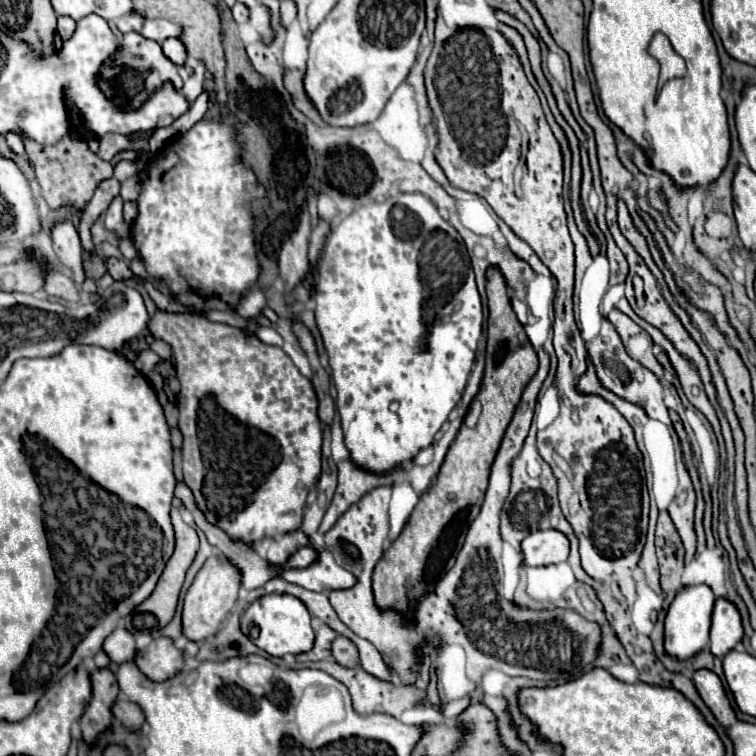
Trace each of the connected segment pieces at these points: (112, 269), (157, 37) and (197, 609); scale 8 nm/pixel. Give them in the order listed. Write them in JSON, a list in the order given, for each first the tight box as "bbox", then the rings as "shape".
[{"bbox":[107,257,133,281],"shape":[[[109,257],[109,259],[107,259],[107,269],[109,269],[109,275],[111,275],[115,281],[131,279],[131,277],[133,277],[133,273],[129,271],[129,267],[127,267],[121,259],[115,259],[115,257]]]},{"bbox":[139,19,181,43],"shape":[[[145,19],[143,27],[139,29],[139,35],[157,43],[163,43],[167,37],[179,37],[179,33],[181,33],[181,27],[165,19]]]},{"bbox":[183,559,241,643],"shape":[[[209,559],[201,571],[197,573],[193,585],[189,587],[183,603],[183,635],[195,643],[211,637],[217,633],[221,621],[227,617],[227,613],[233,609],[237,601],[237,591],[239,591],[241,575],[239,571],[227,563],[227,559]]]}]

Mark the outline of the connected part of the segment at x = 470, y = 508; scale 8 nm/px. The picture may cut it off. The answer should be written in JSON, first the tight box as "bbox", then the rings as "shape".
{"bbox":[373,269,539,615],"shape":[[[497,269],[487,271],[487,305],[489,337],[485,375],[477,393],[477,399],[483,405],[479,421],[473,429],[461,425],[435,483],[427,493],[421,495],[401,535],[391,543],[381,561],[375,565],[373,595],[379,609],[395,609],[405,615],[409,607],[415,609],[419,597],[423,597],[423,593],[431,593],[431,589],[435,589],[439,583],[439,577],[443,577],[443,573],[455,565],[455,557],[463,547],[467,529],[483,505],[489,469],[499,449],[501,437],[513,417],[515,405],[519,403],[525,385],[531,381],[539,367],[537,355],[525,335],[525,329],[513,313],[505,279]]]}

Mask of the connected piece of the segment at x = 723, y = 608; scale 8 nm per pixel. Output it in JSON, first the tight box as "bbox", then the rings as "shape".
{"bbox":[709,599,743,657],"shape":[[[717,599],[711,617],[711,641],[709,649],[715,657],[729,653],[743,637],[743,625],[739,611],[727,599]]]}

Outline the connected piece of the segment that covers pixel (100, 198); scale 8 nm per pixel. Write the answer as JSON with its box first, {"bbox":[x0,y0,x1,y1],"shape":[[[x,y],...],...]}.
{"bbox":[79,179,119,253],"shape":[[[107,179],[107,181],[101,181],[99,187],[95,189],[95,195],[93,199],[89,201],[87,209],[81,213],[81,223],[79,223],[79,237],[81,237],[81,245],[83,245],[83,251],[85,253],[95,253],[95,245],[91,241],[91,235],[89,235],[89,227],[93,225],[93,221],[97,219],[97,215],[101,211],[105,211],[111,203],[111,199],[119,193],[119,181],[117,179]]]}

